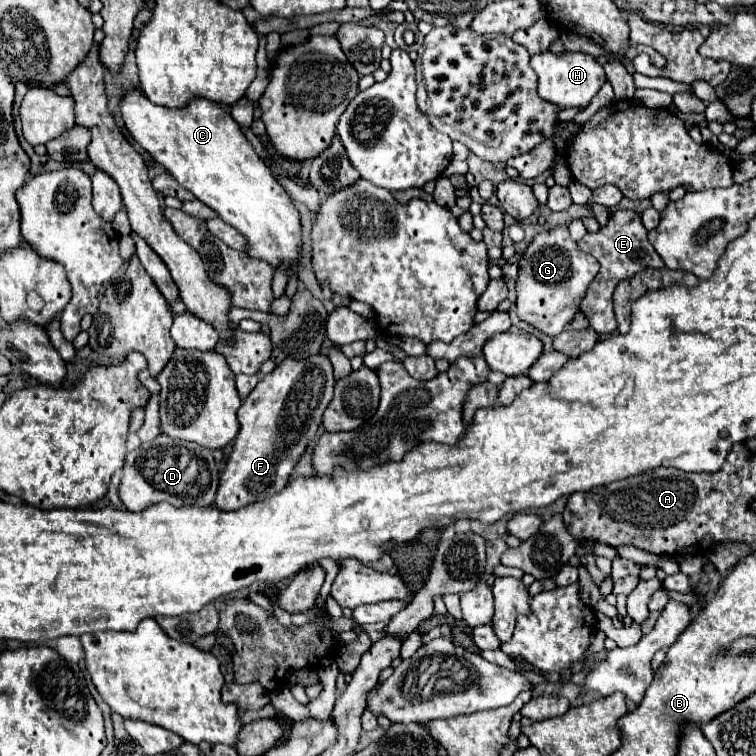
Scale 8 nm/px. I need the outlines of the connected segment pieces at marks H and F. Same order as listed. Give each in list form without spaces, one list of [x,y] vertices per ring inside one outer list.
[[[553,52],[531,56],[531,68],[539,76],[537,92],[543,100],[555,104],[557,108],[585,108],[591,98],[599,92],[599,88],[605,84],[605,72],[595,62],[593,56],[583,52],[567,52],[563,56],[557,56]]]
[[[315,354],[313,358],[309,356],[307,360],[285,360],[281,362],[271,374],[267,374],[255,388],[253,392],[243,400],[237,418],[239,418],[239,434],[235,438],[231,456],[225,464],[225,470],[219,476],[219,488],[217,488],[217,498],[215,506],[221,510],[237,510],[243,508],[249,502],[259,502],[265,500],[281,490],[289,482],[289,476],[303,456],[305,448],[309,446],[311,440],[315,440],[317,430],[321,426],[321,418],[325,408],[329,406],[333,398],[333,368],[327,356]]]

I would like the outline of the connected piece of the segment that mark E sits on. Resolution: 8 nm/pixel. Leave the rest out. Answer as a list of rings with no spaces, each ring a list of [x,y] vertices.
[[[633,210],[613,212],[613,216],[609,218],[609,222],[605,226],[601,226],[597,232],[587,232],[577,244],[583,252],[593,254],[597,258],[597,262],[601,264],[599,274],[589,284],[589,290],[581,302],[581,312],[589,318],[591,328],[595,332],[611,334],[617,330],[617,320],[615,320],[613,302],[611,302],[617,282],[631,278],[633,274],[645,270],[645,268],[663,268],[665,264],[663,264],[661,256],[655,252],[655,248],[651,246],[651,242],[647,240],[647,230],[641,224],[641,216]]]

